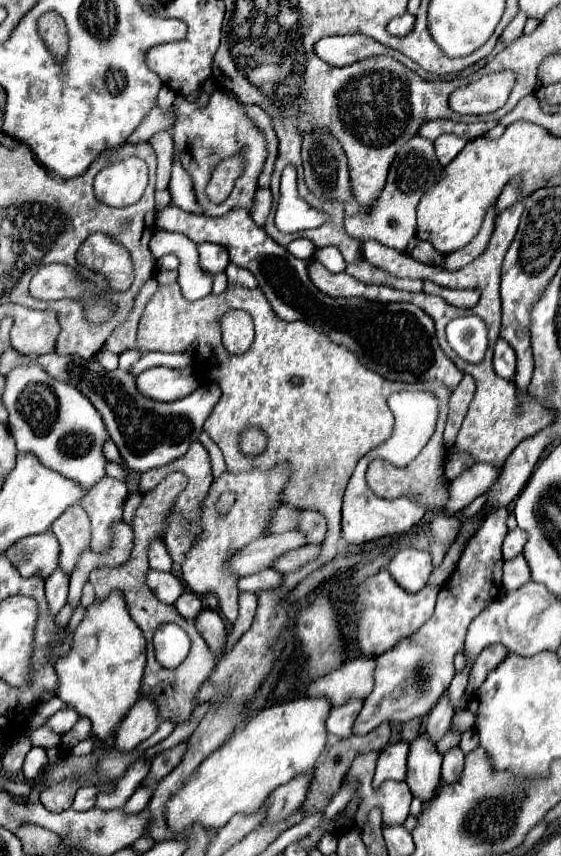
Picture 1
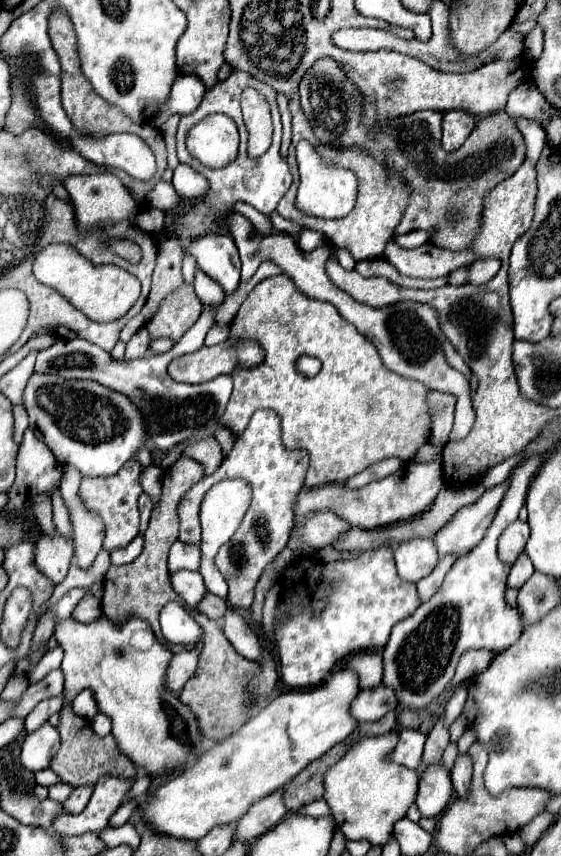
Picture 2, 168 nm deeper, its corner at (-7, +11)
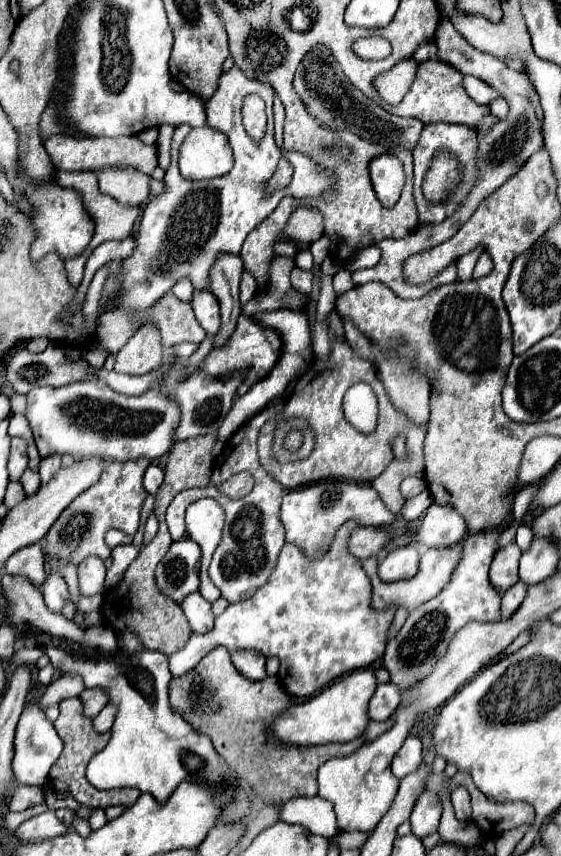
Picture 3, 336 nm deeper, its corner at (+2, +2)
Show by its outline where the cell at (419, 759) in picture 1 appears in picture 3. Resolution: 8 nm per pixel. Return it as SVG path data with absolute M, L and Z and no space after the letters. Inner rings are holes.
M423 791L413 807L413 813L411 813L413 833L419 839L423 839L425 835L437 831L439 819L441 819L439 795L435 795L435 791Z

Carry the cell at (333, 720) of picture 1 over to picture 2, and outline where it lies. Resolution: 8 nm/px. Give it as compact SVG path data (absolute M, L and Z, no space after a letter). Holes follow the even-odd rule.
M380 684L372 690L362 690L358 698L352 702L352 716L358 722L366 720L380 720L388 710L394 710L398 706L396 694L388 690L388 686Z

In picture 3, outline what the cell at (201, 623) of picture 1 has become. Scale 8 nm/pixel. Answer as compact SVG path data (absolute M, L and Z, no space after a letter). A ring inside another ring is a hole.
M231 651L231 661L233 665L247 677L247 679L263 679L265 673L265 657L257 651Z

